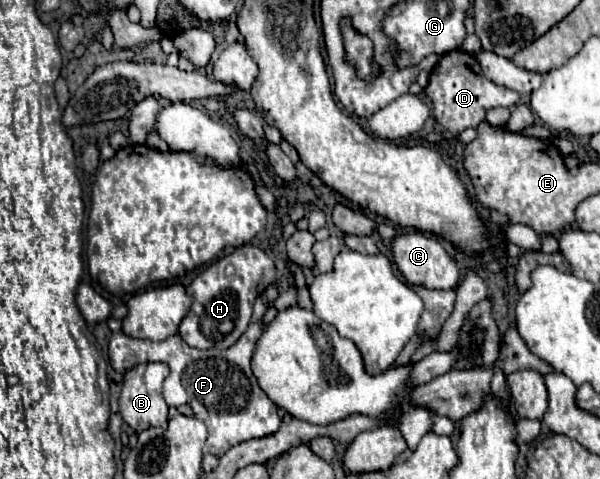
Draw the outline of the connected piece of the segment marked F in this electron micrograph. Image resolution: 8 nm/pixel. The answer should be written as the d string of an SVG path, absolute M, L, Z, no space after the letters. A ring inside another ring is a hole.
M258 298L254 304L254 316L248 330L240 336L240 340L230 346L226 352L218 350L198 350L190 348L178 334L162 340L136 340L126 336L124 332L112 334L110 340L110 364L116 372L126 372L140 362L162 362L170 368L168 378L164 380L164 400L168 406L188 404L194 410L194 416L202 420L208 428L208 440L204 444L204 452L210 452L222 458L232 446L274 434L280 426L280 418L276 414L276 404L260 390L252 370L250 358L258 336L262 334L260 318L266 310L266 304Z

